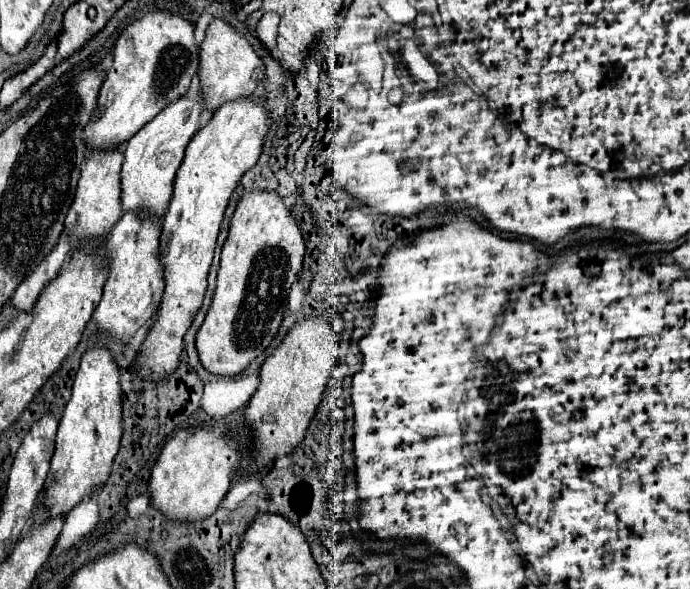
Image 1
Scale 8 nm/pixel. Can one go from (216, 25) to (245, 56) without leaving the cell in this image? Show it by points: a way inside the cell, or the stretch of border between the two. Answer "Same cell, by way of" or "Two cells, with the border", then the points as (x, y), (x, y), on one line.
Same cell, by way of (237, 51)

